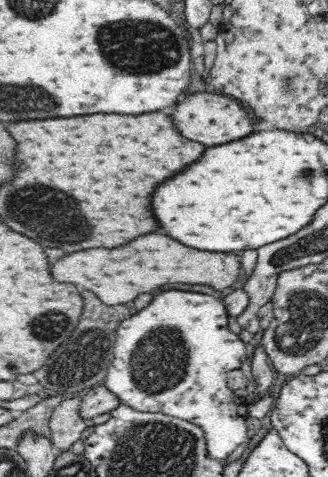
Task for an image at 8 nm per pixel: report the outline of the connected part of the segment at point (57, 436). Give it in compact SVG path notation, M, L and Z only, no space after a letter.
M81 398L65 399L51 414L49 438L58 453L71 449L71 445L89 431L79 414L80 405Z

